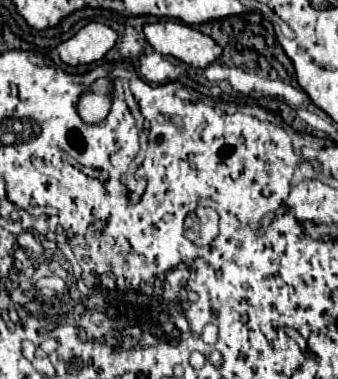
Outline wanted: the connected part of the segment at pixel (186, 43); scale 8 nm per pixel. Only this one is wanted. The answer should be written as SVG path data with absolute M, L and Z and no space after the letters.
M154 23L144 27L146 41L154 51L162 55L172 55L186 65L204 69L220 57L220 47L206 35L194 31L184 23Z

